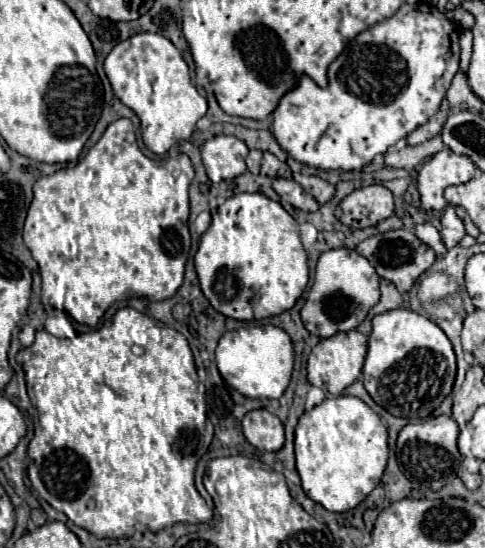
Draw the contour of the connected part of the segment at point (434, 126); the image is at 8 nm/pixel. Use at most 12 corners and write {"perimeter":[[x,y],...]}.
{"perimeter":[[440,109],[430,121],[406,137],[418,145],[442,131],[448,109]]}

